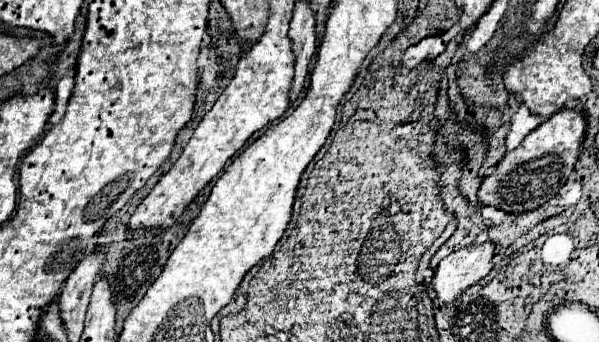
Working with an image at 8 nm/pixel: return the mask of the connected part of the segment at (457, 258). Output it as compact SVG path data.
M484 242L456 250L444 260L440 260L434 278L430 280L438 302L448 306L466 288L480 282L492 270L494 254L496 246L492 242Z

